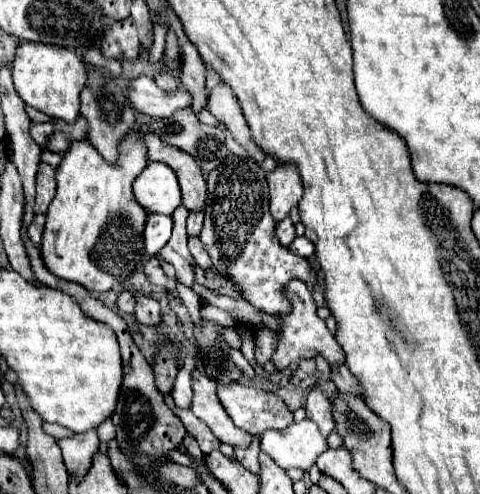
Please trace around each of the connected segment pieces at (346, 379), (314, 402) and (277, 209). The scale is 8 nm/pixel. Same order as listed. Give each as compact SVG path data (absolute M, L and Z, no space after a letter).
M333 364L331 366L331 380L335 382L337 388L341 388L343 392L351 392L351 394L359 394L359 386L357 380L353 378L353 374L349 372L349 368L345 364Z
M311 390L309 398L305 402L305 414L311 418L311 422L317 424L323 436L329 436L335 428L333 416L331 416L331 400L321 390Z
M277 166L267 174L269 184L269 206L275 222L285 218L293 206L299 204L303 196L303 186L297 170L293 166Z

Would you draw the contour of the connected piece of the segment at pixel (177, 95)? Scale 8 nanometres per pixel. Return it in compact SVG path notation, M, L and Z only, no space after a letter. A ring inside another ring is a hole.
M139 76L131 80L127 86L127 96L137 112L153 118L167 118L175 110L191 106L191 94L187 90L179 88L173 94L163 92L155 84L155 80L147 76Z

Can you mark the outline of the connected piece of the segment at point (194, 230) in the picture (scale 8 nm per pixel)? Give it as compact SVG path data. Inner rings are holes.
M191 212L187 216L187 234L189 236L197 236L201 232L201 226L203 226L203 212Z

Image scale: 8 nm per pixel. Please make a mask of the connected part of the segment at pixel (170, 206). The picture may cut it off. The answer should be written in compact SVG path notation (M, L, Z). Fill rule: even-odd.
M149 162L147 168L133 182L137 202L149 214L173 214L181 204L181 192L177 186L175 172L161 162Z

